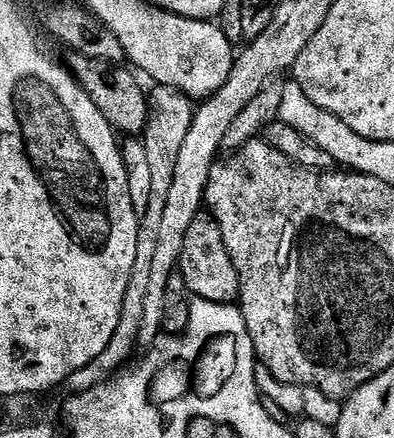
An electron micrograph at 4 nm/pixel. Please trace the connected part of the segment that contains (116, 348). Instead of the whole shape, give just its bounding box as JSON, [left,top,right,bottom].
[64,85,196,393]

